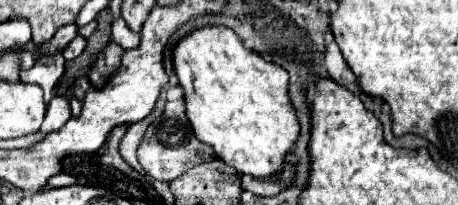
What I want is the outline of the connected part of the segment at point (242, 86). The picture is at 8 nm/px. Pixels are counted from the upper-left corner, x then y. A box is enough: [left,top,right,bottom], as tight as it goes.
[172,26,300,180]

